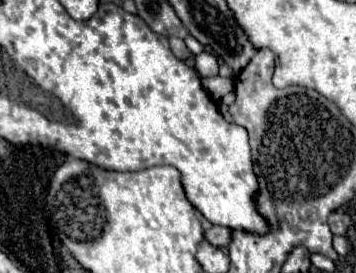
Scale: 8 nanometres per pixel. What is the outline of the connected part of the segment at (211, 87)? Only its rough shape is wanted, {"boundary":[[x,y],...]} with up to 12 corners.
{"boundary":[[203,79],[203,89],[215,101],[234,90],[234,80]]}

